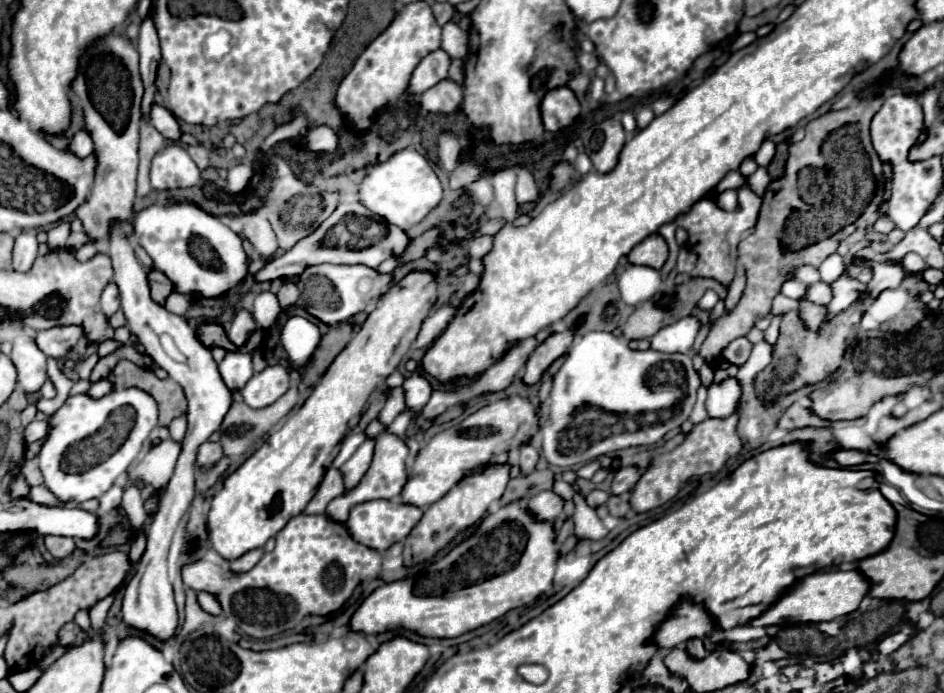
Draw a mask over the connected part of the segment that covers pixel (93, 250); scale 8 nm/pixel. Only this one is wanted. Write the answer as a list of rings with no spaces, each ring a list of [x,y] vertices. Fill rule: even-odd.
[[[88,242],[88,244],[84,244],[80,250],[76,250],[76,258],[78,258],[80,262],[92,260],[96,254],[98,254],[98,246],[96,246],[94,242]]]

